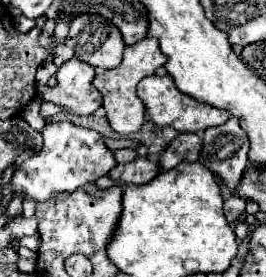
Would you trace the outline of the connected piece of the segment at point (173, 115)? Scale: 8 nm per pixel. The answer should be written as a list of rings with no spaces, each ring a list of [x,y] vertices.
[[[150,76],[150,78],[140,80],[138,98],[144,102],[150,120],[158,128],[172,126],[178,132],[198,132],[198,130],[206,130],[210,126],[220,126],[230,118],[230,114],[226,110],[218,110],[218,108],[214,108],[210,104],[202,104],[202,102],[178,92],[178,88],[174,86],[170,76]]]

